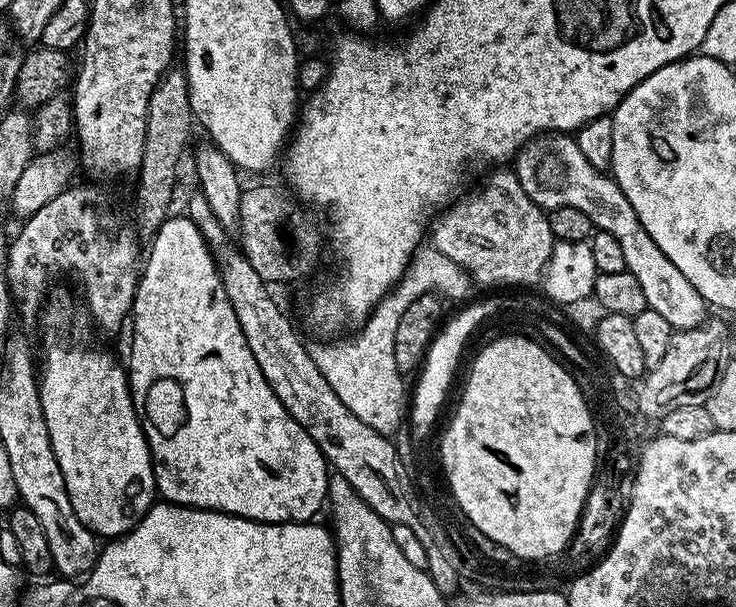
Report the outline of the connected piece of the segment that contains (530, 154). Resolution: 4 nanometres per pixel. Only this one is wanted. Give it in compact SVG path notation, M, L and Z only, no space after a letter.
M551 131L536 136L516 153L514 171L518 182L522 182L522 190L530 194L539 208L551 210L574 206L574 210L582 210L582 214L590 218L593 229L614 234L622 246L622 255L626 257L627 272L638 278L648 307L658 310L673 330L697 328L704 323L706 301L694 286L690 286L690 282L686 282L682 270L678 270L662 250L658 250L658 242L646 234L642 222L638 222L638 214L634 214L634 206L630 206L626 194L622 194L611 175L586 162L582 150L578 150L575 135Z

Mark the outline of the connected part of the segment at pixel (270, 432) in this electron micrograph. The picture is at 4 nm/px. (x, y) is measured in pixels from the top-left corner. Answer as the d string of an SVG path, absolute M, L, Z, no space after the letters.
M187 214L169 215L166 222L162 222L162 226L158 230L158 234L150 241L149 250L146 252L146 259L142 264L140 281L136 287L136 297L132 303L132 311L130 313L130 328L132 324L132 349L128 352L128 360L126 359L126 371L128 374L128 386L132 390L132 404L136 407L136 414L140 418L140 424L144 428L144 437L148 443L148 449L152 451L152 469L156 475L157 493L167 503L178 504L181 508L201 508L202 510L210 510L211 512L225 512L231 516L241 516L247 520L254 522L262 522L263 524L307 524L315 521L316 516L320 512L320 507L325 507L328 498L328 481L330 479L330 465L325 460L322 450L318 450L318 446L314 442L314 438L310 438L310 434L306 434L306 430L302 430L302 426L295 420L286 410L286 406L282 406L282 402L278 398L278 394L274 394L274 390L270 390L270 382L266 382L266 378L262 378L262 370L258 370L258 362L254 362L254 354L250 354L250 346L246 346L246 334L242 334L242 326L238 326L238 314L234 314L234 306L230 306L230 298L226 298L226 290L222 286L222 278L220 272L216 269L216 259L212 257L212 251L208 249L208 243L202 238L202 234L198 230L198 226L194 226L194 222Z

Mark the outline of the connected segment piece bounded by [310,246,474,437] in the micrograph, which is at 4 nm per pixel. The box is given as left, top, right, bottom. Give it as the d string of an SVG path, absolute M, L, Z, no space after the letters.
M424 246L417 251L416 255L412 257L412 263L409 264L407 272L404 273L404 276L401 278L399 284L380 301L379 304L373 308L371 315L368 316L366 320L359 325L360 333L357 336L352 336L349 340L334 340L338 338L332 338L329 344L312 344L310 351L314 362L318 366L318 370L322 370L322 374L326 378L326 382L330 382L330 386L334 390L334 394L338 394L338 398L342 398L342 406L346 406L346 410L350 410L350 414L354 414L358 418L362 418L362 422L366 422L366 426L374 426L374 430L378 430L383 434L383 436L391 437L392 432L396 432L400 428L400 423L402 425L406 420L406 396L404 400L404 380L405 377L398 370L398 362L394 362L394 330L398 330L398 321L402 319L402 313L405 312L406 306L410 306L410 302L414 302L414 298L422 298L422 294L427 292L436 293L436 294L445 294L444 292L453 292L456 296L464 296L468 292L468 287L473 287L474 281L467 272L464 271L463 267L459 263L455 264L453 257L447 252L440 252L437 248L431 246Z

